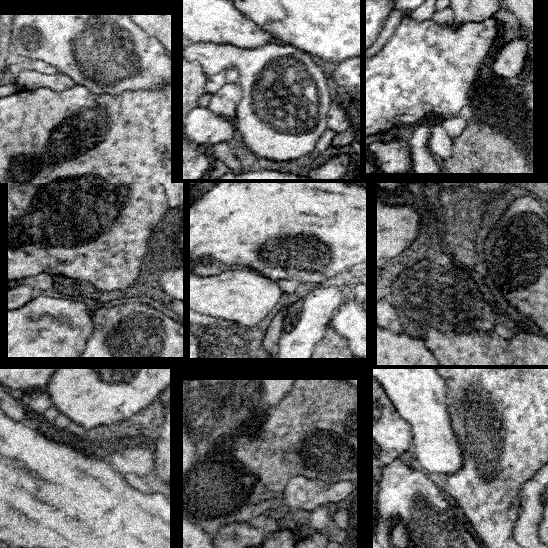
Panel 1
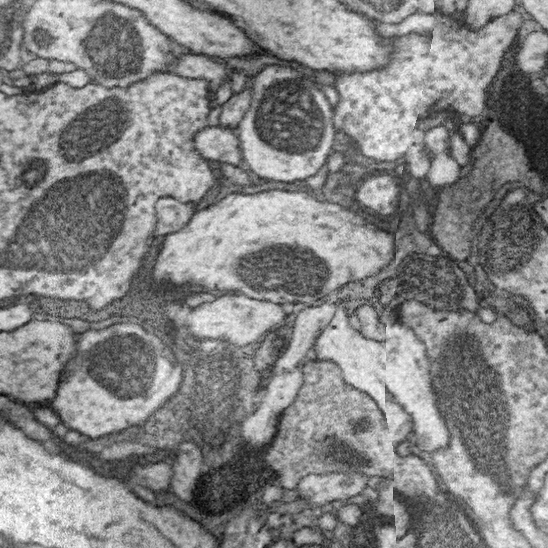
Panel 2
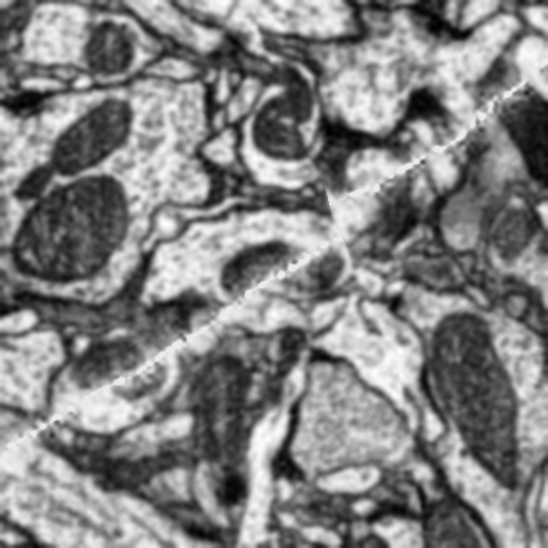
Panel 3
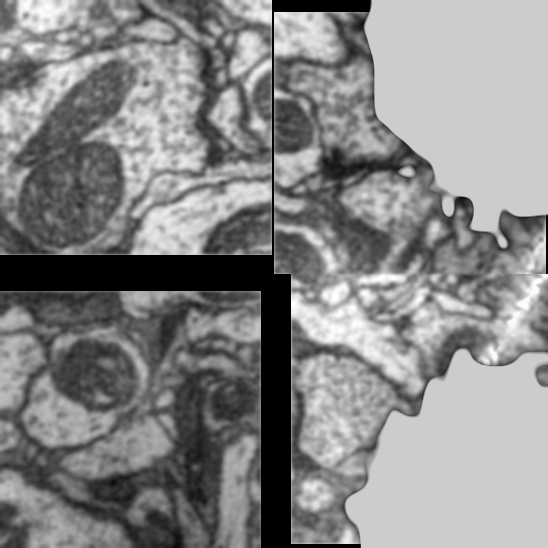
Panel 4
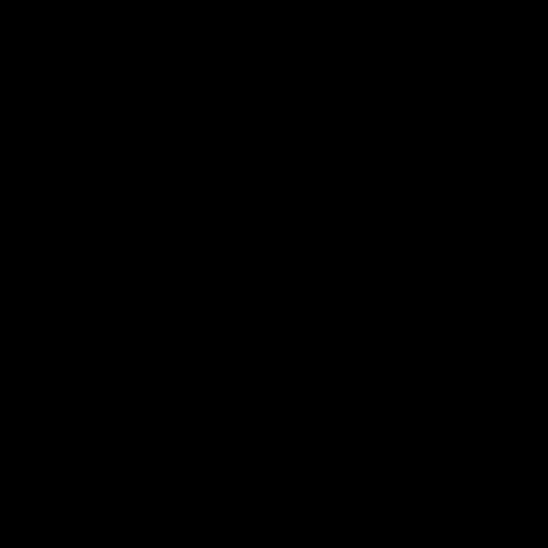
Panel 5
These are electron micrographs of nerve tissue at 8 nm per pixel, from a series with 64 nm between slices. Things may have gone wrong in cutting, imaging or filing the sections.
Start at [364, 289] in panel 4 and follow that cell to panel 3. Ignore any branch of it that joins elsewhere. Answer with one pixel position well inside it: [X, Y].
[368, 281]

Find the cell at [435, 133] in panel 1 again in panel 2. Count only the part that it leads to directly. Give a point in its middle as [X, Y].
[461, 151]

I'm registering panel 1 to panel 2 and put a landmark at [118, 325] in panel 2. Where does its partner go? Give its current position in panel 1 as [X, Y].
[127, 302]

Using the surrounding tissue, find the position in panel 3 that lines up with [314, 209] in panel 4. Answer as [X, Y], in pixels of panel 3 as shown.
[318, 213]

